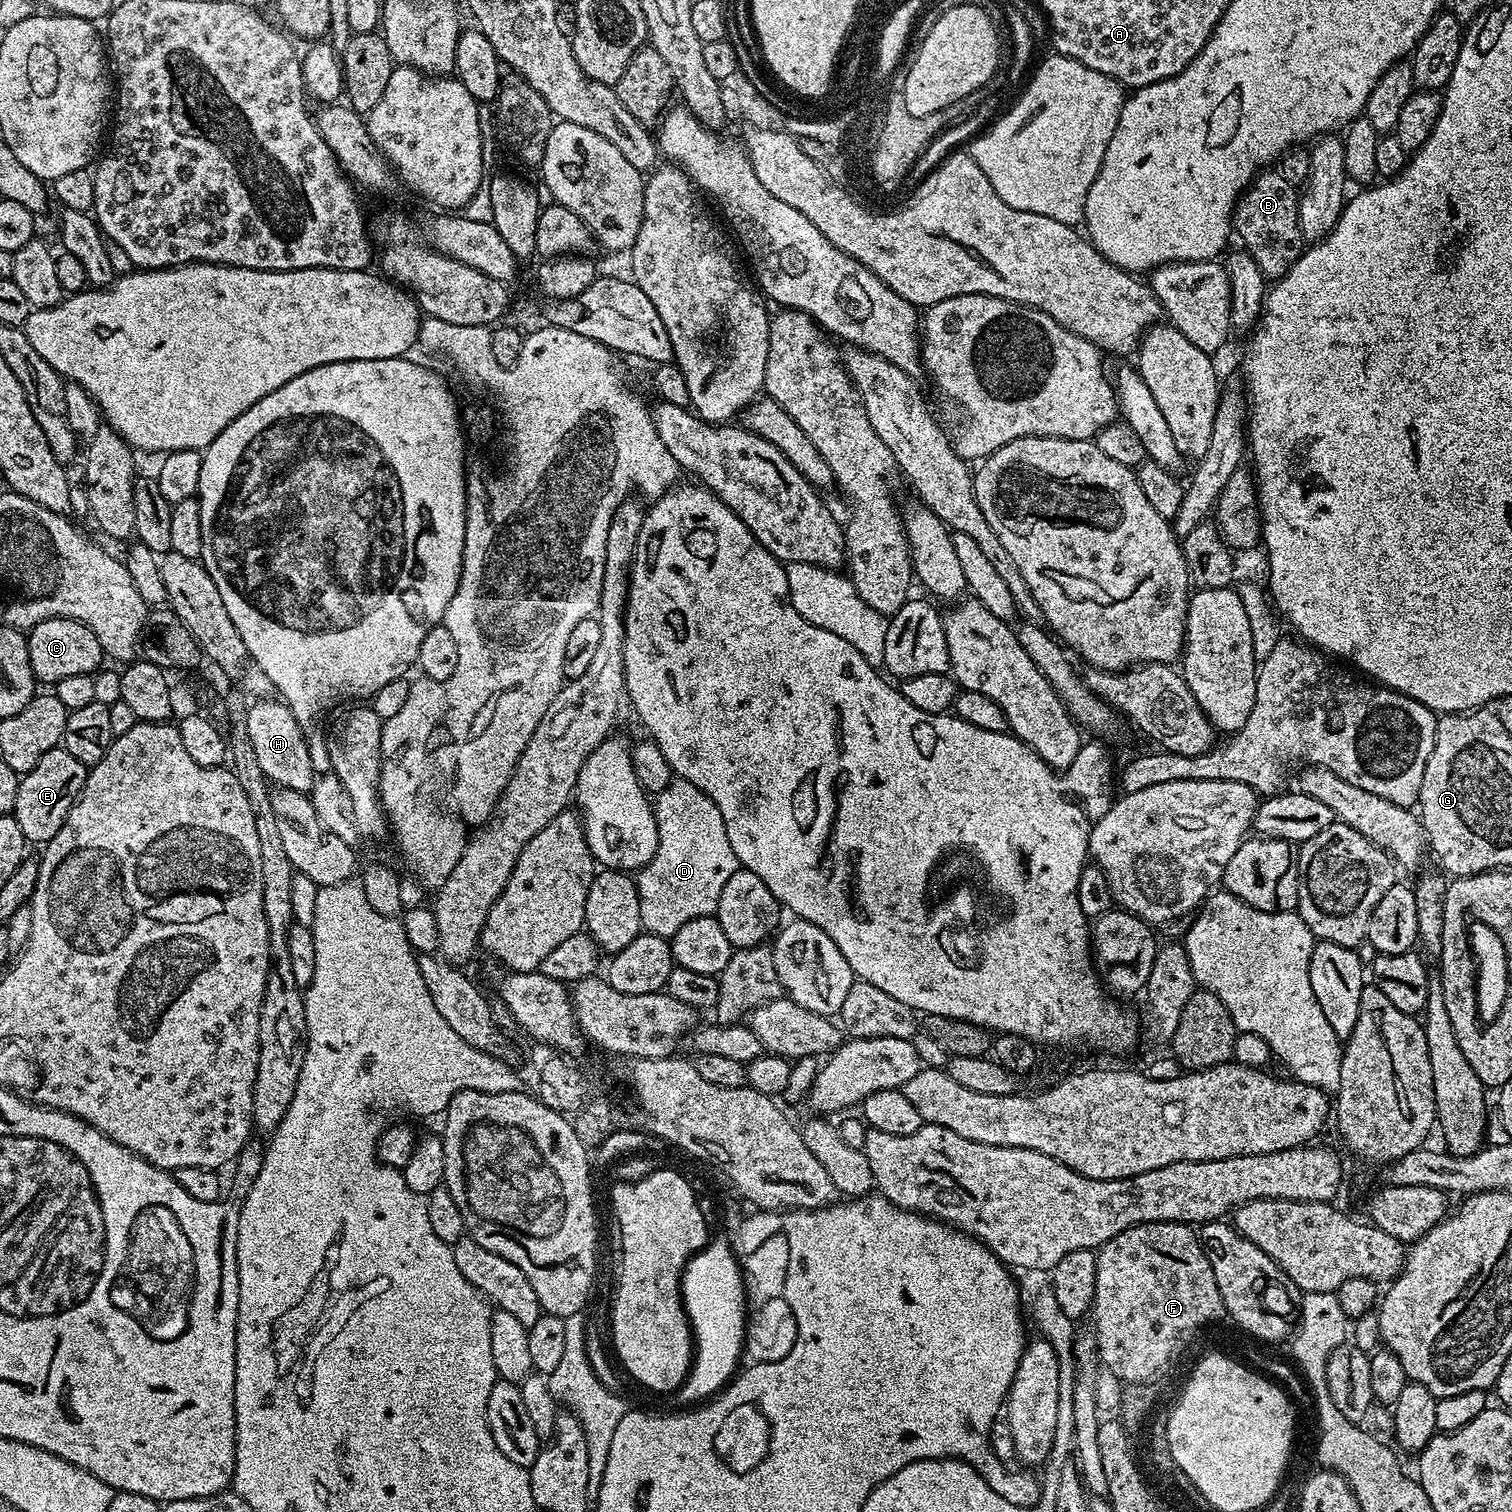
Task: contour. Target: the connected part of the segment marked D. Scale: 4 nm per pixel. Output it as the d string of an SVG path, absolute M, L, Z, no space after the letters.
M673 779L654 800L658 850L652 863L635 877L642 910L641 929L654 936L672 937L690 918L715 913L722 886L738 871L738 861L726 836L722 810L698 786Z

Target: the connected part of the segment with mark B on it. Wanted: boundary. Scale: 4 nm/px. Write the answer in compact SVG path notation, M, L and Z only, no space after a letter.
M1278 170L1261 171L1236 201L1235 235L1240 235L1243 251L1258 262L1258 270L1269 281L1275 282L1287 274L1305 250L1306 241L1298 222L1299 205L1298 188L1286 182Z

